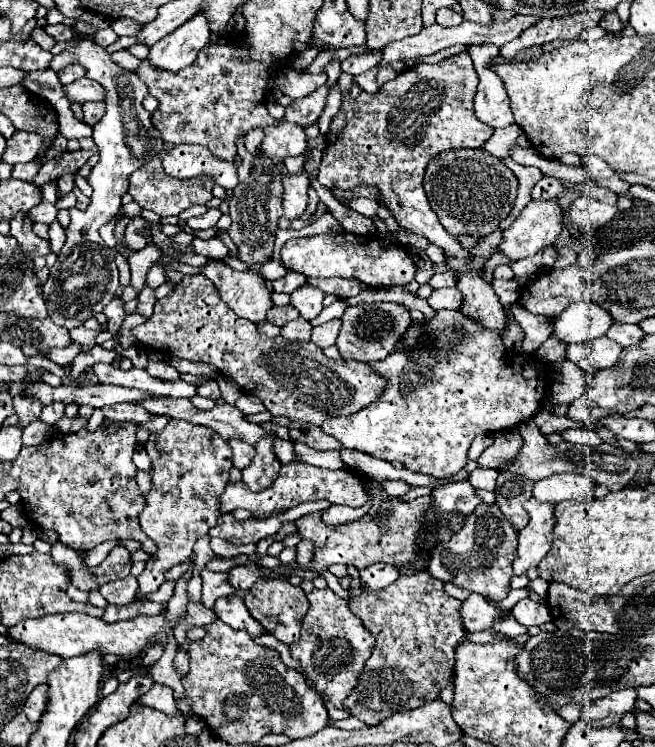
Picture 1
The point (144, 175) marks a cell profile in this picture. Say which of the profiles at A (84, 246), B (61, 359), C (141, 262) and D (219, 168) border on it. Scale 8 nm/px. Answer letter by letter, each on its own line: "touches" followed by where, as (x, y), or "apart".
A: touches (137, 169)
B: apart
C: apart
D: touches (184, 178)

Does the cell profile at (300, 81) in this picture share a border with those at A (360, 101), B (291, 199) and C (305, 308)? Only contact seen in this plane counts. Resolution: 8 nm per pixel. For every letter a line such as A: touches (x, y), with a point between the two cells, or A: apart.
A: apart
B: apart
C: apart

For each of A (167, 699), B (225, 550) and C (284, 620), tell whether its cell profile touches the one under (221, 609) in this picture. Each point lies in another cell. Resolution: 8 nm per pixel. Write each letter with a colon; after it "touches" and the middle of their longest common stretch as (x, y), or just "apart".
A: apart
B: apart
C: touches (253, 617)

